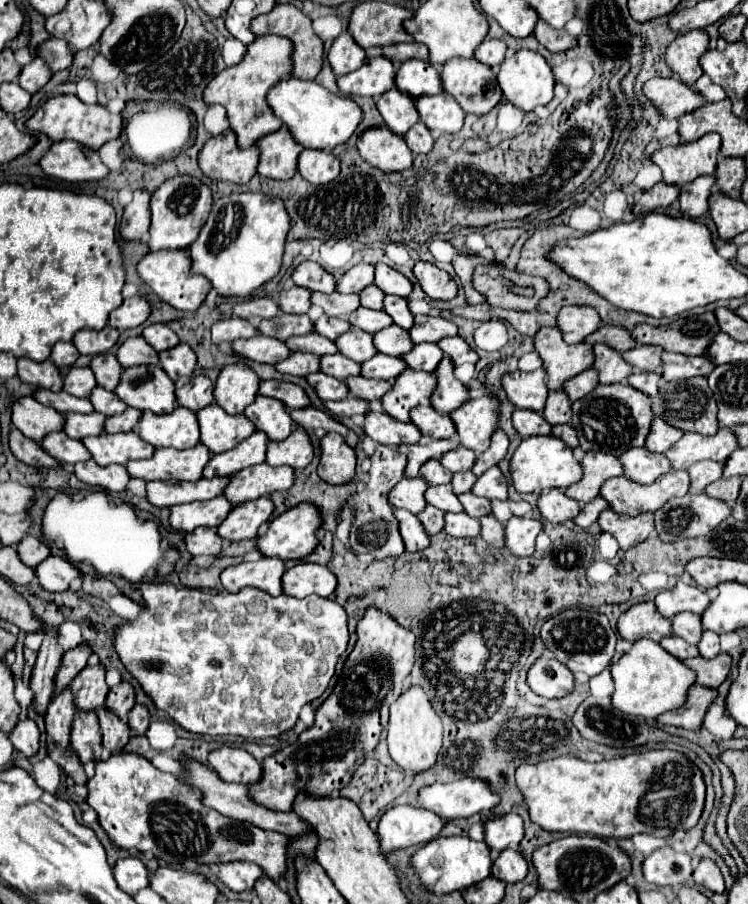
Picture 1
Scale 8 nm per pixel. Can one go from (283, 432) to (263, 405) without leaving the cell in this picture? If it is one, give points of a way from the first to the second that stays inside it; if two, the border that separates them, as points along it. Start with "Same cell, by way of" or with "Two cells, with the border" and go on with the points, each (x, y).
Same cell, by way of (278, 433)

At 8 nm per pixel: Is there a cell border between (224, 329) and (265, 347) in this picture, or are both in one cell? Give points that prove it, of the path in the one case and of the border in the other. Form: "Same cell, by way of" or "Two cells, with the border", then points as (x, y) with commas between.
Two cells, with the border (231, 343), (235, 342), (235, 340), (254, 338), (255, 336), (258, 336), (260, 333)

